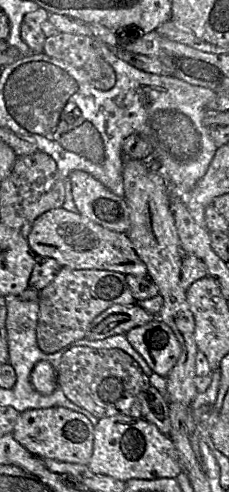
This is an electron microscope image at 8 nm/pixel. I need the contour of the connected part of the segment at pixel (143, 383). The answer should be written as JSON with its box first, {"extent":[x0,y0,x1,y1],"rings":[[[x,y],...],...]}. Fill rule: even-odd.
{"extent":[56,347,150,419],"rings":[[[71,347],[62,355],[56,377],[57,387],[64,395],[97,419],[115,415],[142,417],[138,394],[150,386],[149,376],[120,349]]]}

